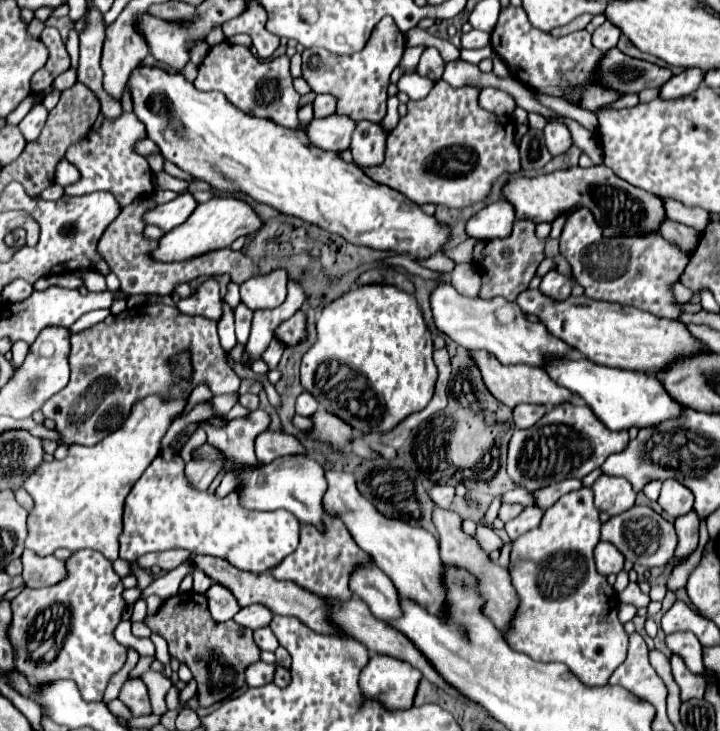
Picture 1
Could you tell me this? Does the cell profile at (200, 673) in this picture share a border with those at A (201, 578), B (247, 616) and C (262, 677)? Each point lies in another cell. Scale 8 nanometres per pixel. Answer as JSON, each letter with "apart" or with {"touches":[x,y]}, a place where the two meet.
{"A":{"touches":[197,593]},"B":{"touches":[242,625]},"C":{"touches":[246,667]}}

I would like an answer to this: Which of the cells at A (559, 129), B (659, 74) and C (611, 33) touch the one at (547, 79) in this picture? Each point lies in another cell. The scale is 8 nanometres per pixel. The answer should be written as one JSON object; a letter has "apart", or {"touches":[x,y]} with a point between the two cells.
{"A":"apart","B":{"touches":[596,65]},"C":{"touches":[594,45]}}

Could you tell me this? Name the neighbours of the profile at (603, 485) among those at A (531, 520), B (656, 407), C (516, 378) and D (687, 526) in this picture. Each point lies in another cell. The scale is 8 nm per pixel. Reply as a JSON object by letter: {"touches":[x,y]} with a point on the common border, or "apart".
{"A":"apart","B":"apart","C":"apart","D":"apart"}

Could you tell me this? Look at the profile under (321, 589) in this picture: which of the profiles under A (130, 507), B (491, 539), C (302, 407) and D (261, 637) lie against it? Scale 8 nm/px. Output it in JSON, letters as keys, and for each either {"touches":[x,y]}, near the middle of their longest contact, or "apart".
{"A":{"touches":[292,551]},"B":"apart","C":"apart","D":"apart"}

